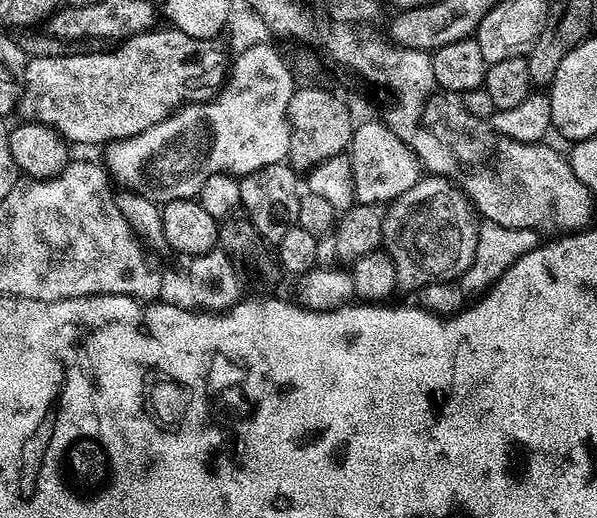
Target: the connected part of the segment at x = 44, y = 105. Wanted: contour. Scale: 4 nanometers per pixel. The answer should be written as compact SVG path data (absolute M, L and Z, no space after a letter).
M165 26L162 32L150 30L120 41L104 52L32 57L23 68L23 91L20 107L26 108L28 119L50 124L70 145L98 144L104 146L115 140L126 140L143 130L151 130L188 104L204 104L217 95L223 83L221 52L213 40L191 38L178 28Z

